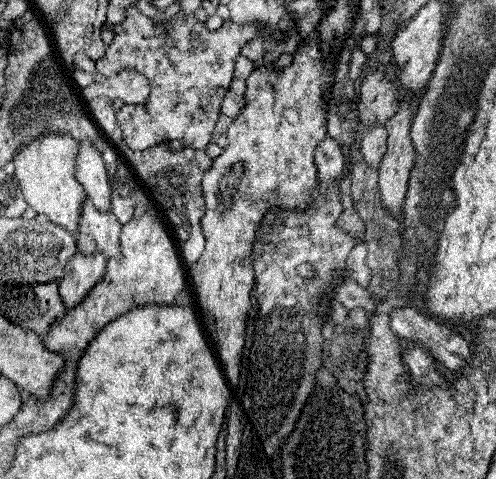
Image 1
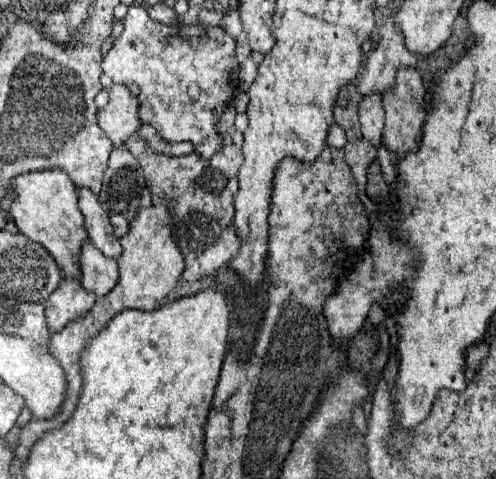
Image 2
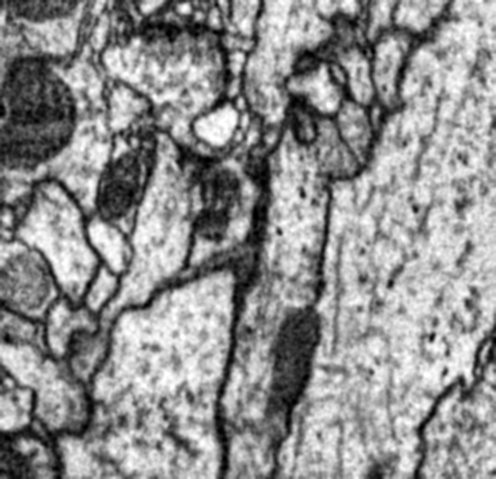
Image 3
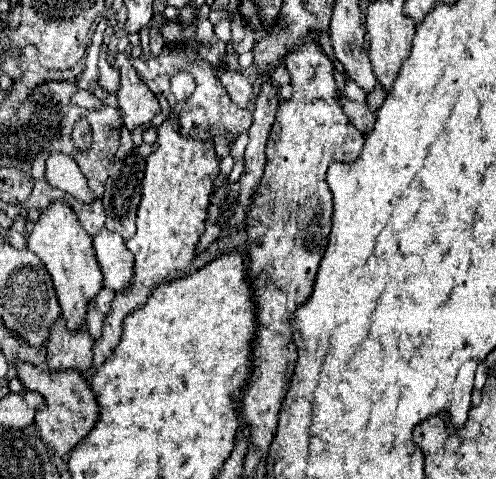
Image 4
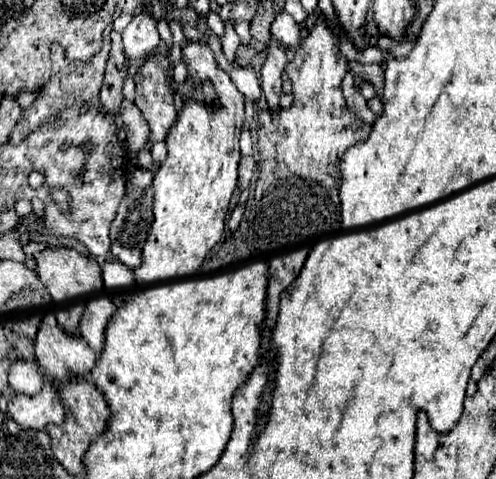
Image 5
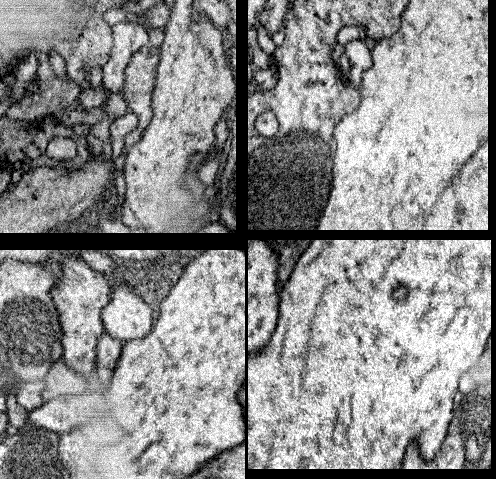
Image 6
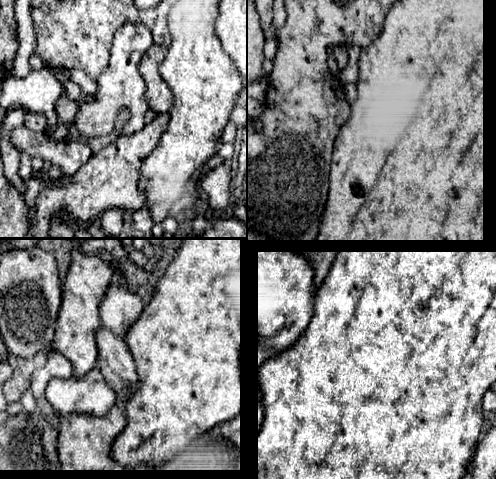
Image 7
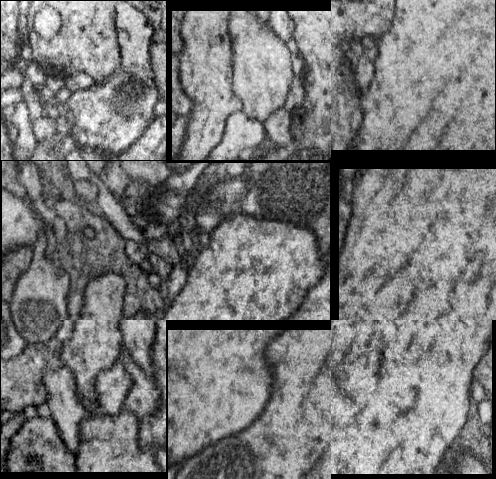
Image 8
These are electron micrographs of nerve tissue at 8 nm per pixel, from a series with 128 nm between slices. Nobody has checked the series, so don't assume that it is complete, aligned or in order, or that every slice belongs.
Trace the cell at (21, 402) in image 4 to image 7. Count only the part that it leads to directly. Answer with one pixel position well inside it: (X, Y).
(92, 394)

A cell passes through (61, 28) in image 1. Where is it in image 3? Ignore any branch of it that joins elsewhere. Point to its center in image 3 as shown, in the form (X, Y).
(54, 125)

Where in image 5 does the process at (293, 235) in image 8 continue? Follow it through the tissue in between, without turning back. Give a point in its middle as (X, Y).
(170, 373)

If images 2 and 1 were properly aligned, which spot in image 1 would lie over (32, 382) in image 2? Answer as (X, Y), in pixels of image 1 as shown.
(37, 374)

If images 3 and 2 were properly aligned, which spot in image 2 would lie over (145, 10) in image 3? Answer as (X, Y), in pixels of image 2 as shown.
(153, 12)

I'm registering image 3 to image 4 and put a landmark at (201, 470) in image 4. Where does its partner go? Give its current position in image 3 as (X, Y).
(207, 466)

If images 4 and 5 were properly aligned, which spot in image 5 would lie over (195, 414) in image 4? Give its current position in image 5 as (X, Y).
(188, 414)

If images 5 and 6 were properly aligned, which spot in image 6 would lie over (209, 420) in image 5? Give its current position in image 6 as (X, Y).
(210, 429)

